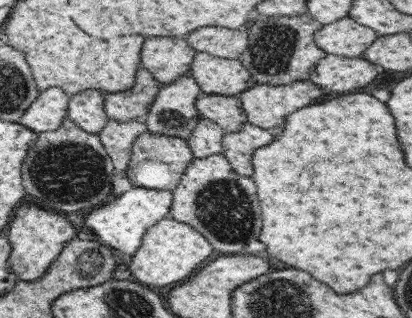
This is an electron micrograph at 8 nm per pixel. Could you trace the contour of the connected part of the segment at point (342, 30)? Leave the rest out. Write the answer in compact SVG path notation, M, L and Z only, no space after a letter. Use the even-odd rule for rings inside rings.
M349 16L322 25L315 32L315 43L327 54L358 58L377 39L377 32Z

